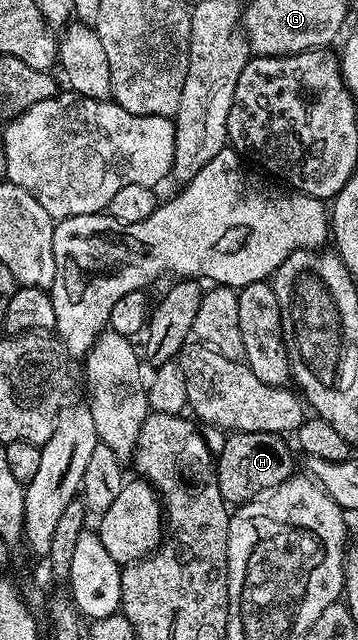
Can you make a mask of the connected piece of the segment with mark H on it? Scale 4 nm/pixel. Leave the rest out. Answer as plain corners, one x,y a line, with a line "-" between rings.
232,432
228,437
231,438
224,443
223,450
217,453
217,460
213,465
219,494
228,506
244,505
246,501
277,487
292,476
291,453
280,434

